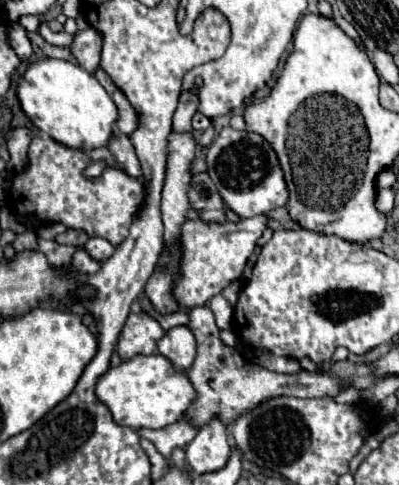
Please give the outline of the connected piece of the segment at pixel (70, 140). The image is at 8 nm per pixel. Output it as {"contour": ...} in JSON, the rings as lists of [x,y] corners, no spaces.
{"contour":[[[41,59],[31,63],[19,83],[17,95],[33,125],[53,137],[57,143],[71,149],[91,151],[105,147],[119,117],[117,105],[99,85],[99,81],[79,65],[61,59]]]}

